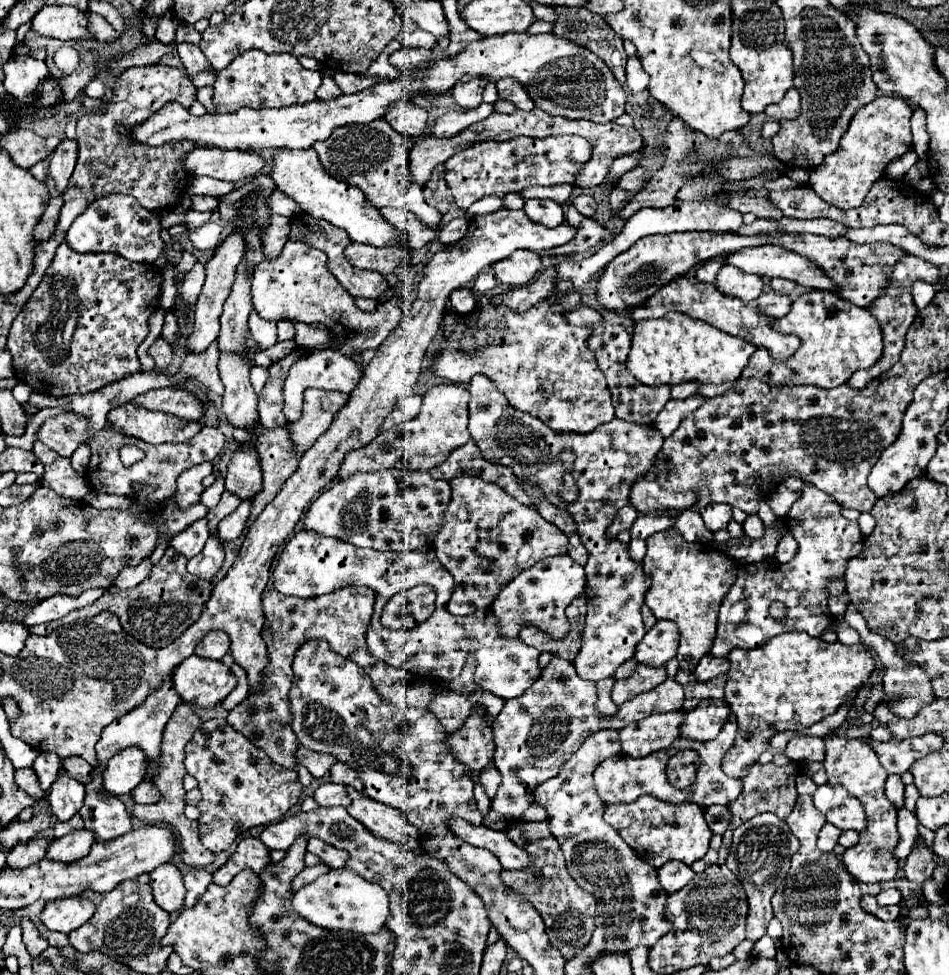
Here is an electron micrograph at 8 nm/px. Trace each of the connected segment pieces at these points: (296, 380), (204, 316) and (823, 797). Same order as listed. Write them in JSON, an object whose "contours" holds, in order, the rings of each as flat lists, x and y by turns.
{"contours":[[[312,351,308,355,304,355,302,359,298,359,292,367,290,367,290,375,286,379,284,385,284,415,288,421,298,419,298,415,302,413,302,403,304,403,304,391,310,387,316,389,326,389,326,391,340,391,350,395,354,391,354,387,360,383,362,379,362,367,350,359,340,355,338,351]],[[230,233,216,249,216,253,212,255,212,259,206,263,206,283,202,287,202,293,198,297,198,303,196,303,196,309,194,309,194,325,192,325,192,335,188,337,188,349,192,353,202,353,206,351,206,347,218,337,218,319,222,315,222,307,224,307,224,301,226,297,230,295,232,291,232,285,234,285,234,277,236,277,236,267,238,263,242,261,244,257,244,249,246,249,246,243,244,243,244,237,240,233]],[[818,787,814,793,814,805,828,817,828,823,836,825,842,831,854,829,860,833,868,825,862,803,844,787]]]}

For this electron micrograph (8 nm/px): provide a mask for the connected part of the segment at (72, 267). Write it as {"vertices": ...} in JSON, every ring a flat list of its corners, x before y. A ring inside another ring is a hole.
{"vertices":[[62,243,38,289,12,323,8,351,16,379,34,387,36,393,66,397,90,393,128,373,138,373,136,349,148,335,148,319,156,303,160,307,160,285,162,273,152,263,134,263,114,253,76,253,68,243]]}

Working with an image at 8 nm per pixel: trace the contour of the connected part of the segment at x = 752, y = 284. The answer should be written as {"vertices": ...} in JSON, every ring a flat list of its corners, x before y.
{"vertices":[[722,265,714,285,726,295,736,295,736,299,746,299,746,303,758,299,764,289,764,281,760,275,744,273,732,265]]}

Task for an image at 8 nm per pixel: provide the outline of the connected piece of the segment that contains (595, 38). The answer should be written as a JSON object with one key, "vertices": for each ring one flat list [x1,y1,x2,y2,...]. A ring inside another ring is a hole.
{"vertices":[[556,9,558,21,554,25,554,35,574,39,578,45,586,45,594,51,614,73,620,85,626,85,626,53,622,39,610,31,610,25,596,15,580,15,580,9]]}

